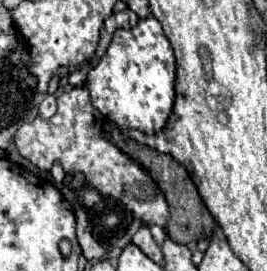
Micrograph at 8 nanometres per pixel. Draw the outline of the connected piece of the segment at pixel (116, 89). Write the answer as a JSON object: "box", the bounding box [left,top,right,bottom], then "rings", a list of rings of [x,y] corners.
{"box":[87,17,175,135],"rings":[[[155,17],[141,19],[133,29],[115,31],[99,65],[89,71],[87,87],[93,105],[119,127],[139,129],[147,135],[165,129],[175,107],[175,53]]]}

